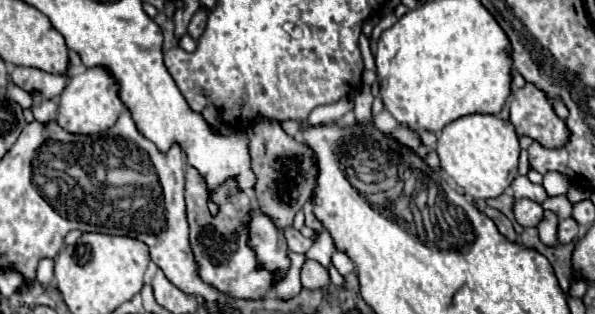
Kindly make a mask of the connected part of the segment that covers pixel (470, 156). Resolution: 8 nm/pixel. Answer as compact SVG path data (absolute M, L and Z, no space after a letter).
M468 114L442 128L436 146L442 170L472 198L496 198L518 176L518 134L508 120L494 114Z

